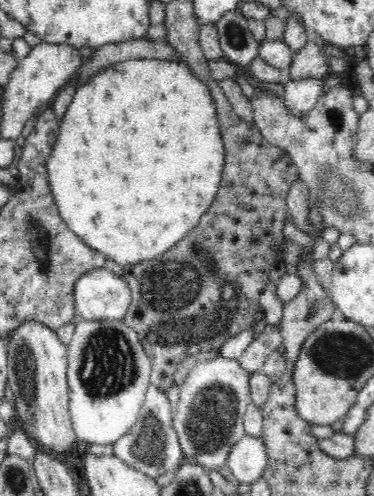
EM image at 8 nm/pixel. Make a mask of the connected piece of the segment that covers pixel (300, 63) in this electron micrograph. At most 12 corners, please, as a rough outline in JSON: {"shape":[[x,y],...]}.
{"shape":[[317,41],[292,57],[289,79],[325,79],[328,56]]}

